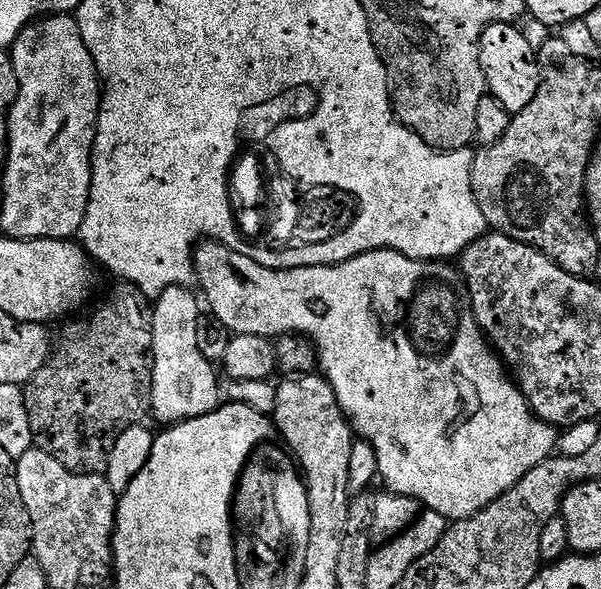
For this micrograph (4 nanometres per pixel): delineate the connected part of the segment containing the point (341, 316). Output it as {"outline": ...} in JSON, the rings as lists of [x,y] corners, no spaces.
{"outline":[[[205,240],[195,250],[196,277],[198,285],[200,281],[201,287],[204,288],[203,300],[206,305],[208,300],[208,305],[212,308],[209,309],[211,316],[221,321],[234,335],[237,333],[262,335],[275,339],[288,333],[299,333],[312,340],[316,347],[319,372],[330,383],[330,387],[334,387],[334,395],[338,395],[338,403],[348,422],[352,424],[355,436],[371,442],[375,447],[378,455],[378,477],[381,482],[384,480],[383,488],[387,492],[412,497],[420,502],[425,510],[442,515],[448,518],[449,522],[465,521],[502,495],[506,495],[506,491],[510,491],[510,487],[517,485],[527,473],[534,471],[538,463],[542,463],[557,452],[557,430],[533,413],[519,384],[510,376],[505,362],[484,336],[484,330],[476,321],[476,315],[472,310],[472,298],[466,292],[461,270],[455,264],[447,260],[415,261],[404,253],[398,253],[390,248],[374,249],[370,253],[351,257],[350,260],[337,265],[300,263],[297,264],[297,269],[282,269],[286,267],[273,267],[263,260],[262,262],[256,260],[255,256],[247,257],[233,252],[228,245],[221,245],[219,241]]]}

